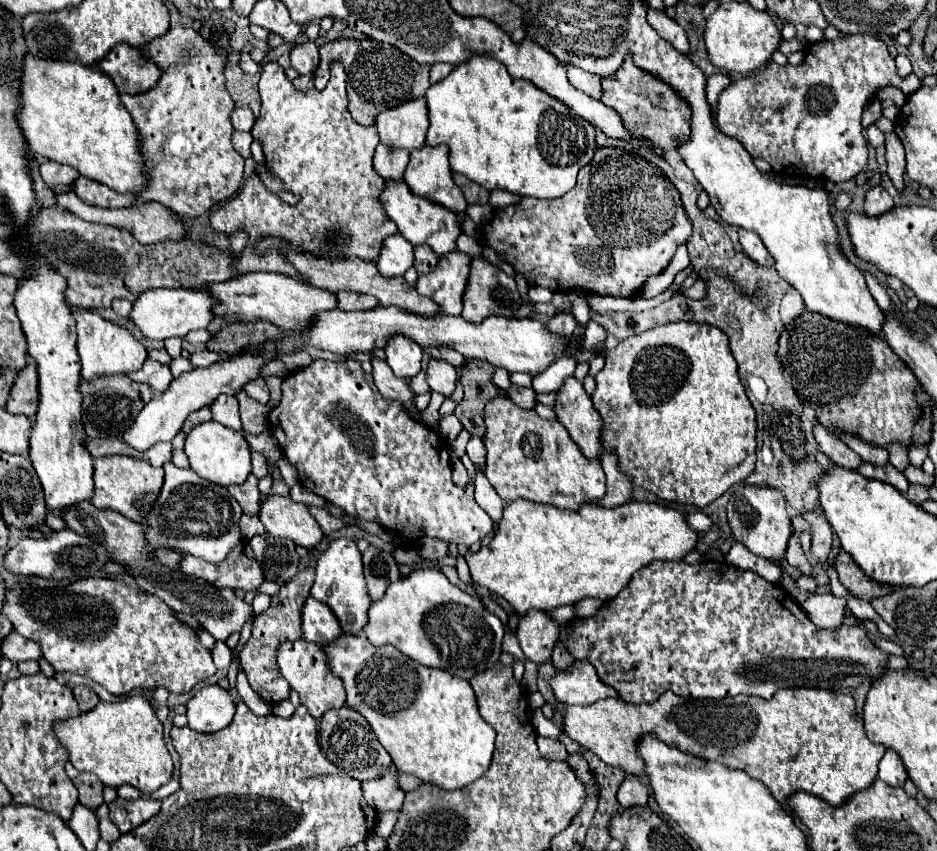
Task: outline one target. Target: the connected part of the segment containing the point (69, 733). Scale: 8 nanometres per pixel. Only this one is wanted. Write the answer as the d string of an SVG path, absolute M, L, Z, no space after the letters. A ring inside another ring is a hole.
M130 697L120 703L100 701L92 711L52 725L58 741L68 751L78 771L90 771L108 787L132 785L148 795L170 781L172 759L162 739L162 723L156 719L148 699Z

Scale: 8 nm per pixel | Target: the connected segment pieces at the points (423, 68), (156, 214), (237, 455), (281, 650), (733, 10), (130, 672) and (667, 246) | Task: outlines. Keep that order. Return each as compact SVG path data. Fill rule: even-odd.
M336 39L320 45L320 65L314 73L316 89L324 89L328 83L328 67L334 59L340 59L344 67L350 67L350 87L348 87L348 111L352 119L360 125L374 125L378 113L390 107L398 107L404 101L412 101L424 97L426 89L430 87L428 71L430 65L418 65L402 51L394 49L392 45L378 43L374 39L354 41L354 39Z
M74 191L62 193L58 195L58 207L72 211L74 215L82 217L84 221L92 221L92 223L104 223L104 225L116 225L120 229L128 229L140 243L156 243L162 239L182 239L184 235L188 235L186 227L174 217L174 213L170 209L166 209L160 203L146 203L140 207L132 207L132 209L100 209L100 207L92 207L88 203L84 203Z
M216 421L196 425L186 435L184 453L186 453L186 457L190 461L190 469L194 473L198 473L200 477L204 477L216 485L222 485L222 487L228 487L232 483L242 485L252 469L250 467L250 449L248 449L248 443L244 439L244 433L232 431Z
M304 639L284 641L278 647L278 669L280 669L282 677L290 683L290 687L294 691L298 691L300 703L310 711L310 715L316 721L320 721L322 713L326 713L328 709L340 709L344 705L344 701L346 701L344 685L342 685L342 681L338 677L332 675L320 645L308 643Z
M748 1L744 3L722 3L710 17L704 29L704 41L712 65L734 71L740 75L750 75L762 69L772 55L778 51L782 35L768 11L756 11Z
M88 577L78 579L62 589L38 589L30 583L16 581L12 589L6 589L4 617L12 621L14 631L40 645L44 659L56 671L70 671L82 677L90 677L112 695L124 695L134 687L166 687L172 693L184 693L216 673L210 651L198 643L192 627L178 621L174 611L156 595L138 593L116 579Z
M600 147L592 161L578 173L576 187L558 199L538 201L522 197L520 203L496 209L490 225L482 227L486 243L498 255L520 271L530 285L548 287L552 291L584 289L598 295L632 297L650 277L664 273L672 261L676 247L692 235L692 221L680 205L680 193L660 167L646 159L640 147Z

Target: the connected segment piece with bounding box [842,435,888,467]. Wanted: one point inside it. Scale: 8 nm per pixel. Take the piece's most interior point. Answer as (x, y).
(869, 454)

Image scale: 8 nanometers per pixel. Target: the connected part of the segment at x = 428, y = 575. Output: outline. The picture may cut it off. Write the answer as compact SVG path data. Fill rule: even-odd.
M418 569L388 585L384 597L372 603L364 633L376 647L394 645L398 651L426 667L438 667L468 681L498 663L502 653L504 627L496 615L484 609L480 599L470 597L466 591L452 585L444 577L444 573L440 573L438 569Z

